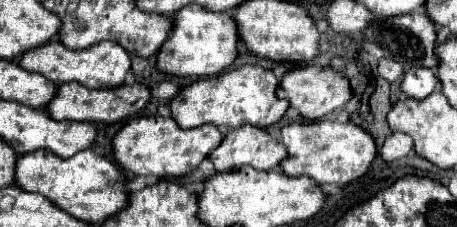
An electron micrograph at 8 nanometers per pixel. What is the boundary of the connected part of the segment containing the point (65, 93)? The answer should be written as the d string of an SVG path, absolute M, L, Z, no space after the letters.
M63 83L57 87L57 93L47 105L47 113L55 121L91 121L91 123L115 123L123 121L131 115L135 115L139 109L143 109L151 99L151 93L145 85L135 83L133 87L121 85L113 89L87 89L81 83Z

